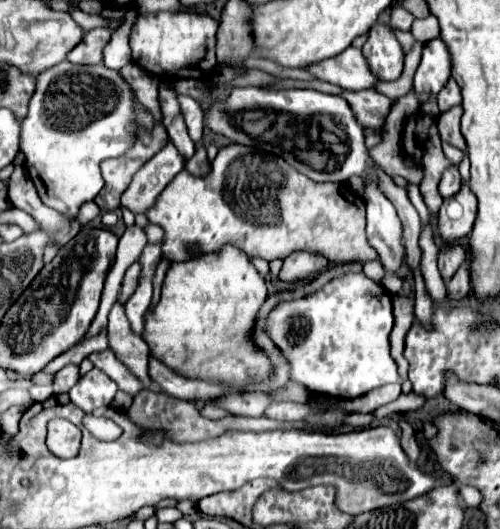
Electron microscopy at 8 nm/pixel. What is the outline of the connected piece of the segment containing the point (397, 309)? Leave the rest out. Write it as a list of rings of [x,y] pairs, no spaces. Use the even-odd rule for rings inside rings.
[[[395,294],[393,300],[393,315],[394,315],[394,329],[390,335],[390,343],[392,343],[392,357],[398,363],[398,373],[402,379],[406,379],[408,373],[408,361],[404,359],[402,351],[404,351],[404,337],[413,324],[413,300],[408,296]]]

